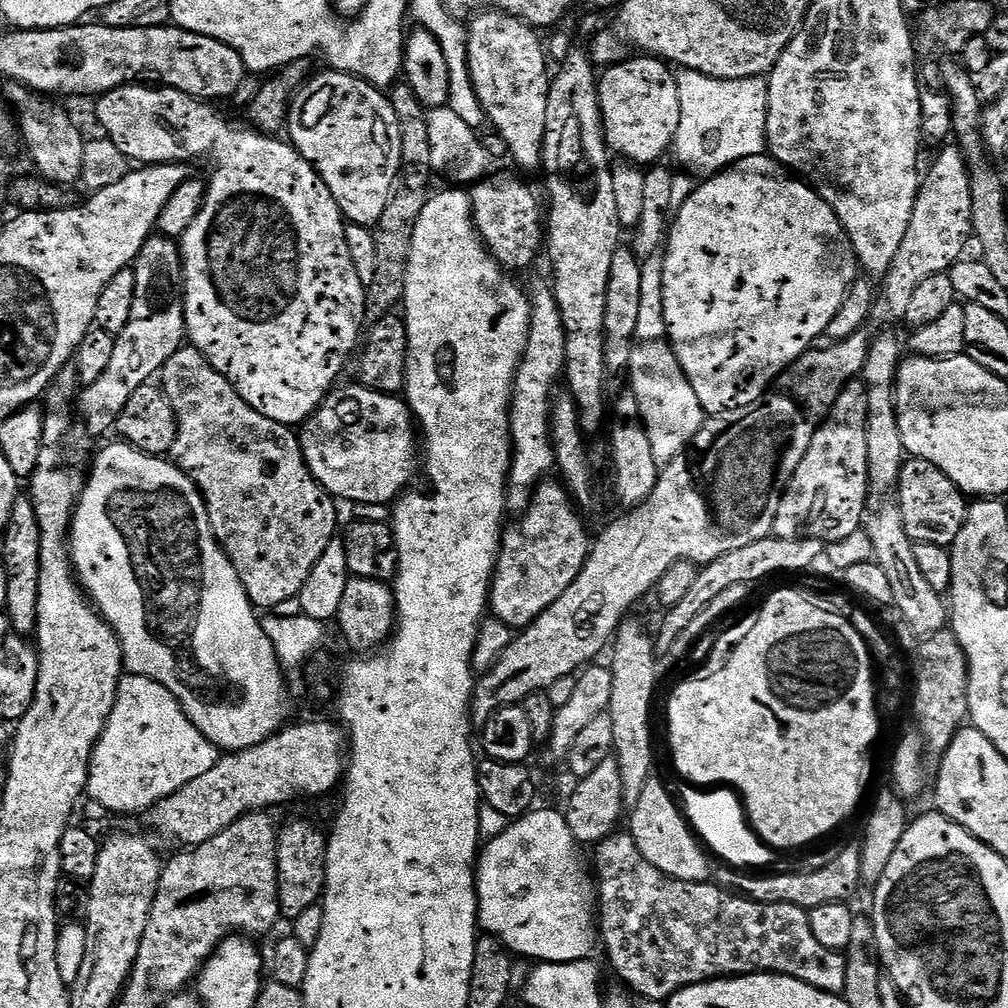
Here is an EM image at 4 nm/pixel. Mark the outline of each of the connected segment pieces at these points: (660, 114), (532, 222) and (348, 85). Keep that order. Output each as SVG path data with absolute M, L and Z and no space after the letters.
M636 54L636 57L625 58L618 64L614 64L603 69L600 81L600 109L602 110L602 118L604 119L604 138L608 142L608 147L613 153L624 152L623 159L637 166L652 166L664 156L664 151L671 149L676 142L678 134L678 122L682 118L682 102L680 101L680 91L678 90L678 82L676 81L677 73L665 61L647 54Z
M519 175L516 176L496 176L485 178L471 189L472 213L476 221L476 228L480 231L480 236L488 245L492 259L497 260L500 267L505 270L512 268L528 268L536 260L536 255L541 255L546 244L546 212L540 209L540 200L536 197L536 192Z
M317 71L290 101L286 136L312 164L348 224L375 226L390 202L402 172L402 130L391 99L357 76Z

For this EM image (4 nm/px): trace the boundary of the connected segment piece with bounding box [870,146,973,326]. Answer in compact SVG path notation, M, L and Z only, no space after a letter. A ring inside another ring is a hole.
M944 146L939 149L936 161L923 173L920 189L916 192L914 214L910 214L910 226L906 226L906 238L902 238L902 246L898 246L898 254L894 254L894 262L890 262L888 275L883 277L882 287L872 305L871 323L892 326L892 323L903 321L906 305L914 298L914 290L930 274L947 272L965 255L964 247L972 234L972 173L969 161L959 147Z

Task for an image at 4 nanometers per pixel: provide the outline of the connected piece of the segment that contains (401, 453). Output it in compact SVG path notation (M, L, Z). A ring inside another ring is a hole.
M356 382L349 388L340 387L333 387L320 407L308 417L305 432L299 433L308 468L312 477L334 498L353 500L356 504L391 505L409 487L407 484L416 472L418 476L418 428L412 409L396 394L375 392Z

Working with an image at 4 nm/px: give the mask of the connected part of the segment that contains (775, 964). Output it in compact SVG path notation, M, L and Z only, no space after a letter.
M613 834L608 836L605 840L595 845L594 848L594 852L596 852L596 860L594 856L594 876L598 881L598 936L602 941L602 948L608 951L608 960L612 963L613 970L620 975L621 982L629 984L640 995L640 998L666 1002L678 990L682 990L686 986L700 984L703 980L718 980L734 976L754 976L758 972L771 972L774 976L789 976L798 982L806 982L823 992L843 993L846 986L847 955L844 952L826 950L826 946L821 946L818 943L818 938L814 938L814 930L810 930L810 918L805 909L793 904L767 904L766 902L750 900L747 896L739 895L716 882L695 884L694 882L675 880L666 874L662 874L662 870L650 866L650 862L646 862L646 858L642 858L642 850L638 850L638 846L631 834L620 835Z

